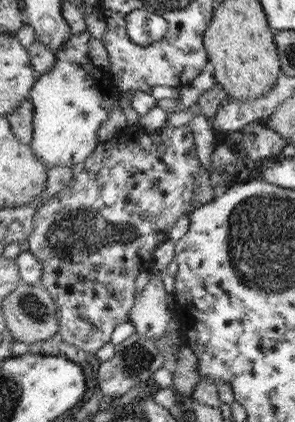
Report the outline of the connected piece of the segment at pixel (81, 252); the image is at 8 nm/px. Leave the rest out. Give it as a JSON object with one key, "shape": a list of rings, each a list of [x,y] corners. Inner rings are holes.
{"shape":[[[140,121],[131,126],[126,125],[120,135],[111,139],[111,146],[114,146],[112,154],[110,142],[106,145],[102,142],[91,158],[73,166],[72,182],[38,211],[30,238],[30,250],[44,263],[45,273],[40,284],[52,293],[56,301],[62,326],[59,339],[94,354],[112,343],[117,328],[129,322],[129,316],[137,303],[136,280],[142,272],[153,270],[155,251],[171,239],[170,234],[180,219],[195,210],[198,176],[203,170],[197,136],[188,128],[181,130],[172,122],[168,123],[161,131],[162,140],[169,147],[146,148],[142,156],[132,150],[132,138],[126,142],[120,140],[120,136],[124,136],[124,132],[132,132],[132,128],[144,126]],[[152,158],[156,164],[150,164]],[[84,278],[100,280],[100,300],[98,284],[88,284]]]}

